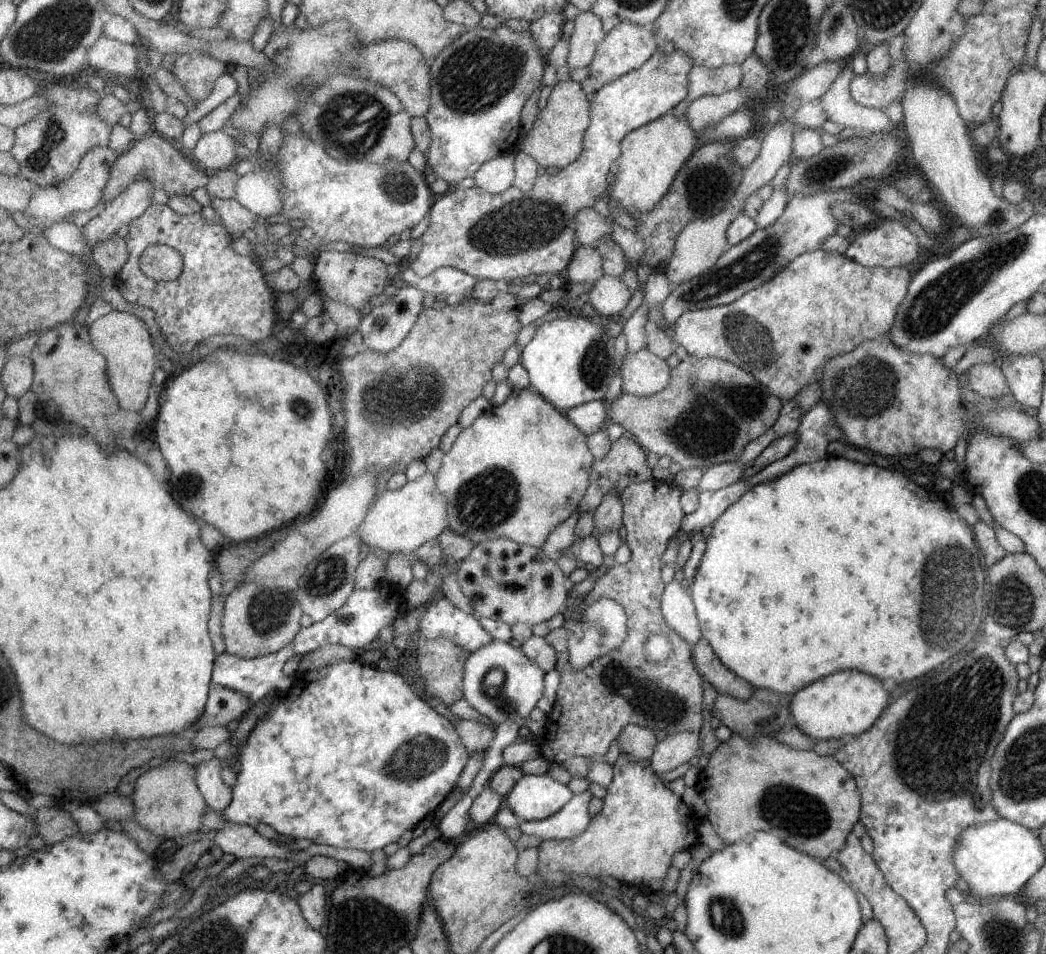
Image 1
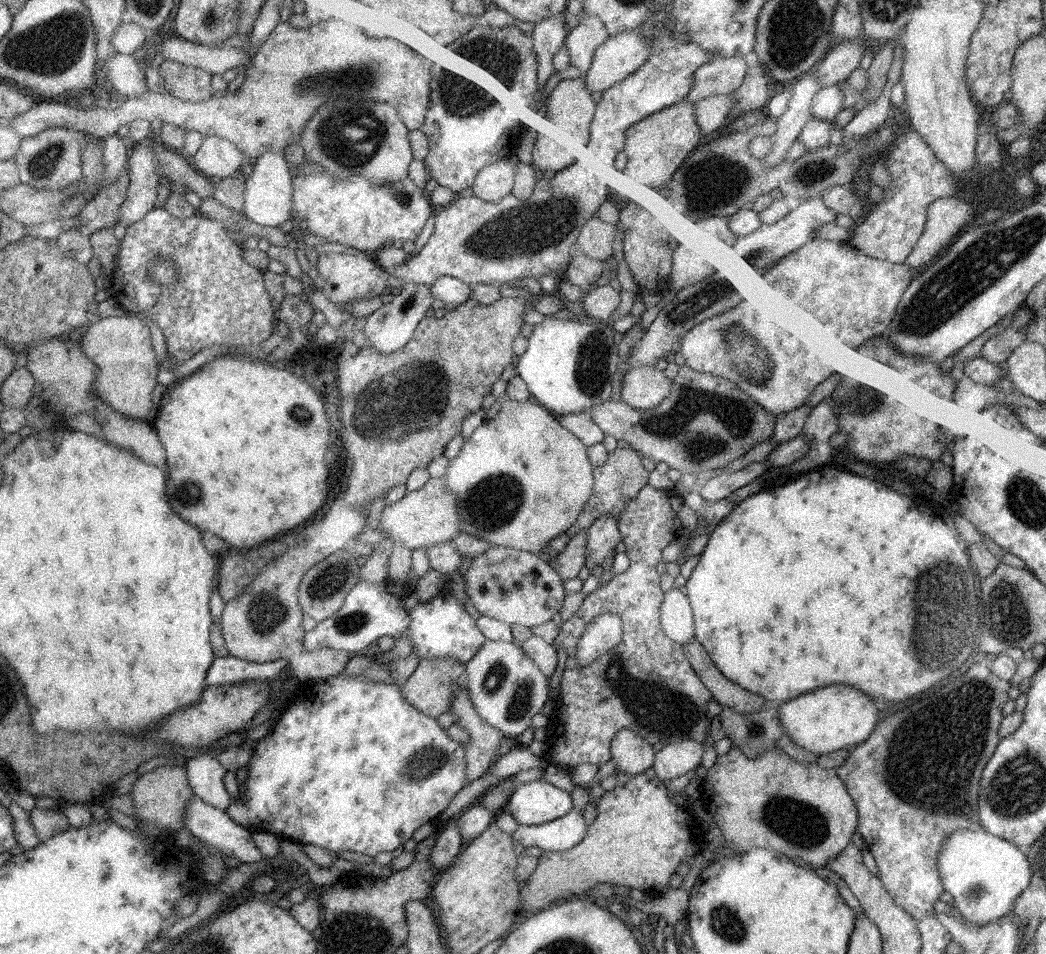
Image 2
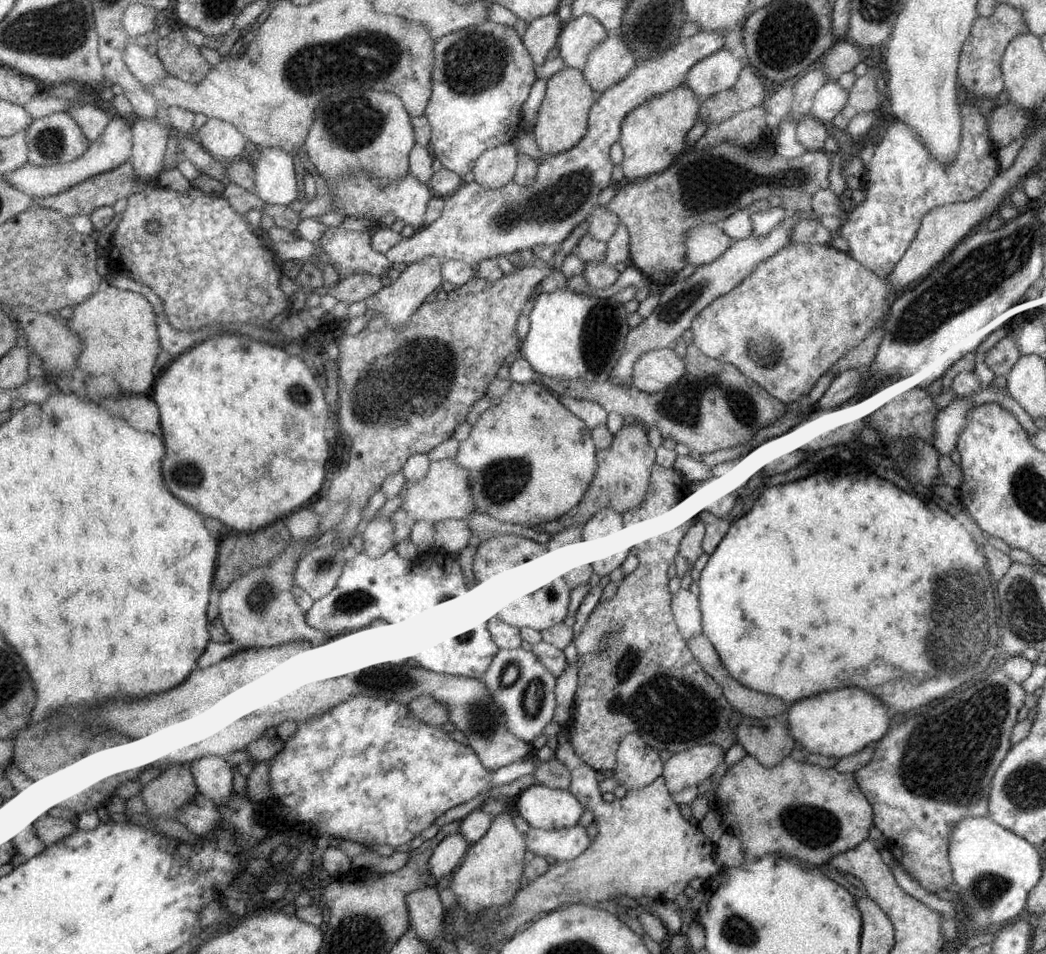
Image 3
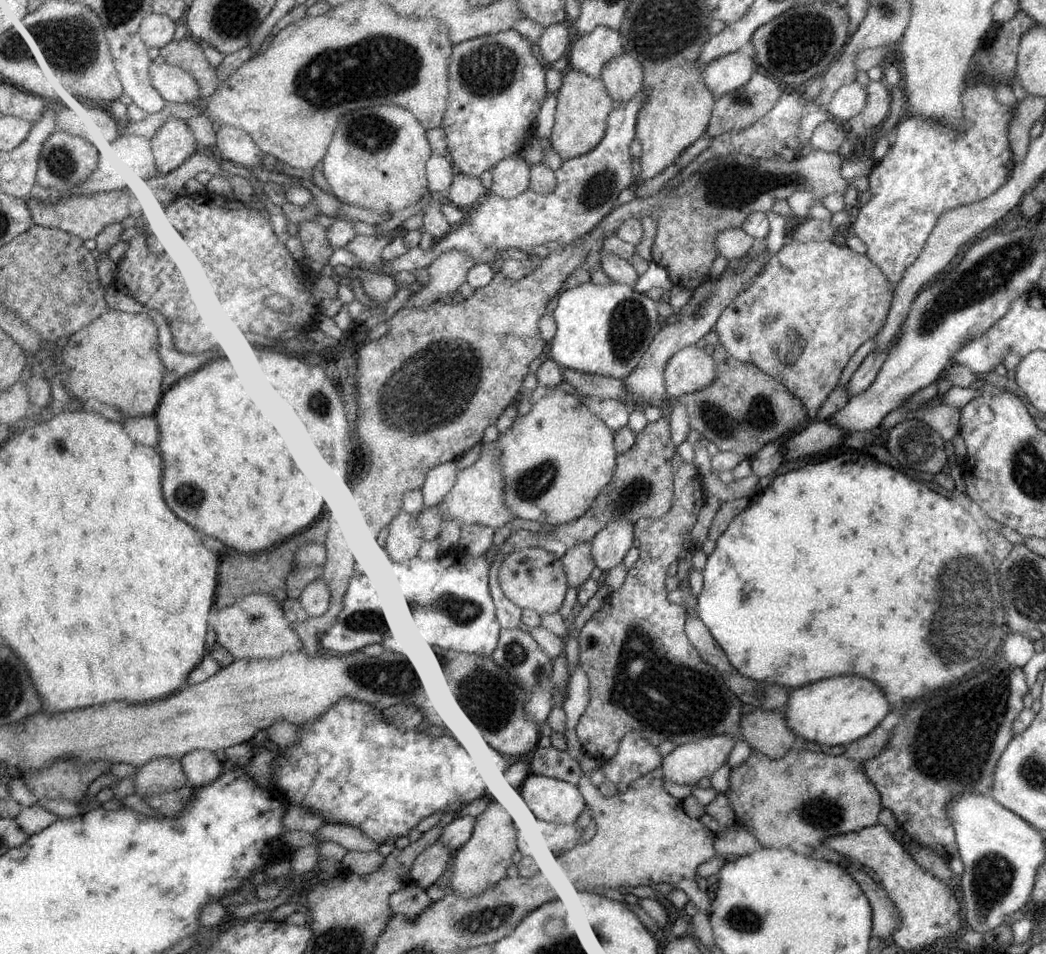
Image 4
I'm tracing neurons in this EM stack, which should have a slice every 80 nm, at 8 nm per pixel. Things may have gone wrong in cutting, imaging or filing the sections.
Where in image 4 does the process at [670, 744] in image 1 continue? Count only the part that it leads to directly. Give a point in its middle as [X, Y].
[687, 763]

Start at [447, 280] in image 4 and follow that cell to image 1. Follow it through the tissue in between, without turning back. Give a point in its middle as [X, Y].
[385, 327]

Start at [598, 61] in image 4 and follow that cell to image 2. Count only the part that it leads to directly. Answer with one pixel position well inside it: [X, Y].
[591, 32]

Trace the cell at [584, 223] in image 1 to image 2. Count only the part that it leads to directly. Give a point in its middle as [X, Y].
[596, 240]

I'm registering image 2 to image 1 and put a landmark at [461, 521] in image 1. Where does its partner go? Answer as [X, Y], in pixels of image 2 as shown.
[458, 525]

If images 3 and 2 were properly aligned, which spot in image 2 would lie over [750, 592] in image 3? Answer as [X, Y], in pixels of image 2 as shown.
[740, 594]

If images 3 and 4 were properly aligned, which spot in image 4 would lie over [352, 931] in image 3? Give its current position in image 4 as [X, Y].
[340, 932]

